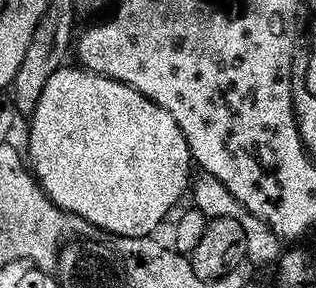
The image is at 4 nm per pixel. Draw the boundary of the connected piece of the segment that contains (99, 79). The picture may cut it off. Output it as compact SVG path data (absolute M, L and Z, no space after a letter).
M65 67L63 69L59 69L59 71L56 72L54 79L50 79L50 83L46 83L46 91L42 91L42 99L38 99L38 107L30 115L30 121L32 121L32 130L30 130L28 133L28 153L26 149L26 157L30 162L31 172L34 174L40 188L44 190L44 194L47 195L48 198L50 198L51 201L53 201L54 204L57 205L57 207L65 214L73 213L74 216L81 217L81 219L84 220L86 224L93 225L94 228L101 229L101 231L104 233L113 233L113 235L116 236L116 239L123 239L125 237L152 237L153 234L156 233L154 232L155 229L158 228L159 225L162 224L163 221L171 215L172 208L174 208L175 205L183 199L184 192L186 192L186 194L189 192L190 182L194 177L194 172L192 173L192 169L194 170L194 162L192 160L192 152L190 151L190 147L186 143L186 135L182 135L182 127L178 127L178 123L174 123L174 115L170 115L170 111L166 111L162 107L158 107L150 99L146 99L144 96L142 96L141 93L137 91L137 89L131 89L131 87L128 85L123 85L114 79L103 77L97 73L89 73L88 70L83 67L75 68L76 69Z

